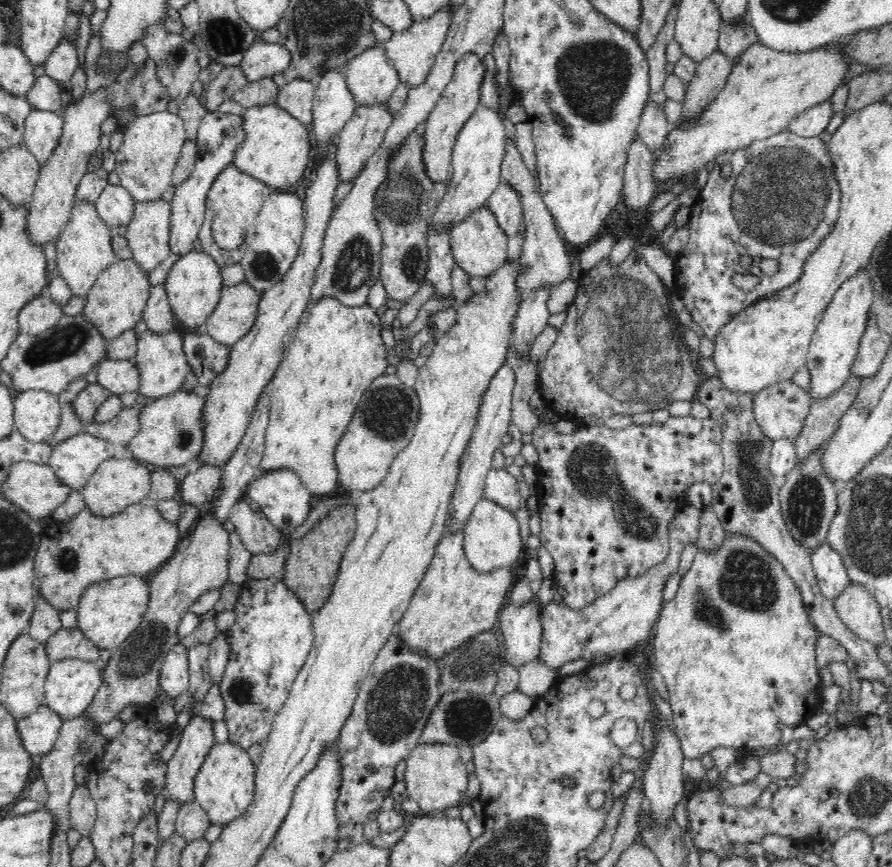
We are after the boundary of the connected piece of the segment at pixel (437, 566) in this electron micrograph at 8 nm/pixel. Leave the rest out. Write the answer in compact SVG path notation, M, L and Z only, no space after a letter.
M445 533L434 550L426 575L398 622L396 632L414 651L436 660L444 658L472 636L494 627L500 610L508 602L510 585L510 568L477 572L464 554L464 533Z

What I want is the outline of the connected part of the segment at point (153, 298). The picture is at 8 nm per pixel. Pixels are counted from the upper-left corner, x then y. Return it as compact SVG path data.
M164 284L151 288L142 319L147 324L147 330L155 334L166 334L173 330L174 314Z

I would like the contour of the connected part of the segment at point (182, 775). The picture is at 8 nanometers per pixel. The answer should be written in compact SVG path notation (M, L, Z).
M192 718L183 728L180 734L180 741L173 758L167 763L167 774L165 776L164 794L168 800L180 803L180 808L195 801L194 780L205 762L206 756L215 745L214 731L212 731L212 721L210 718Z

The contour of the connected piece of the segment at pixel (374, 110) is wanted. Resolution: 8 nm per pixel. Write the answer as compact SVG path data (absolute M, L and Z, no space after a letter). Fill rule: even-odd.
M386 103L375 105L360 105L354 114L345 122L344 128L339 132L335 144L336 163L338 163L338 179L352 181L362 172L365 162L374 154L374 150L382 144L384 132L388 130L393 120L393 114L388 111Z

